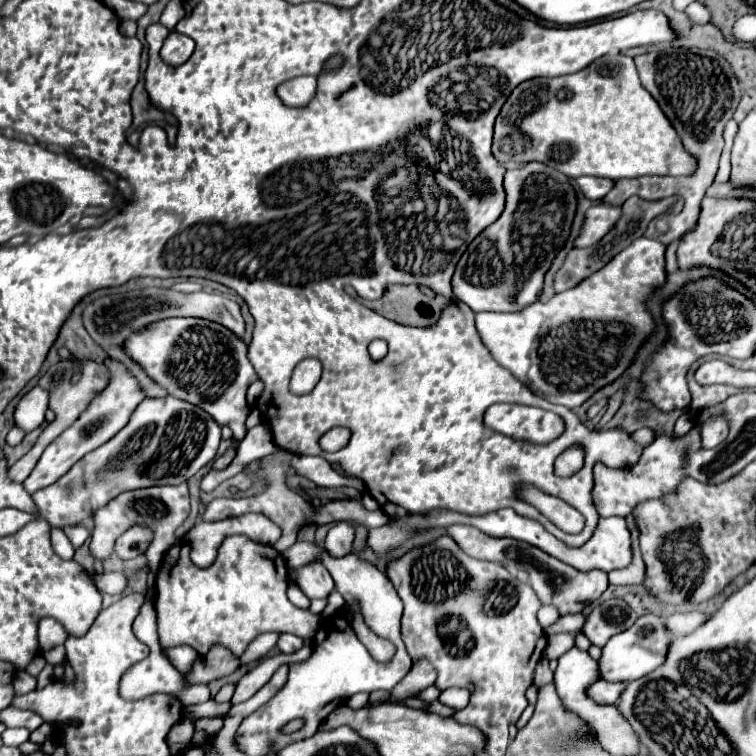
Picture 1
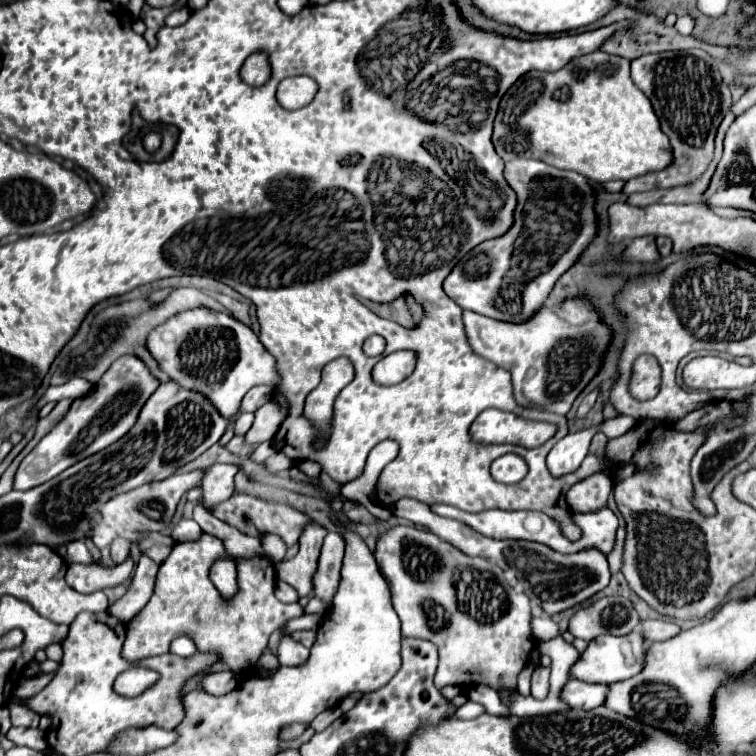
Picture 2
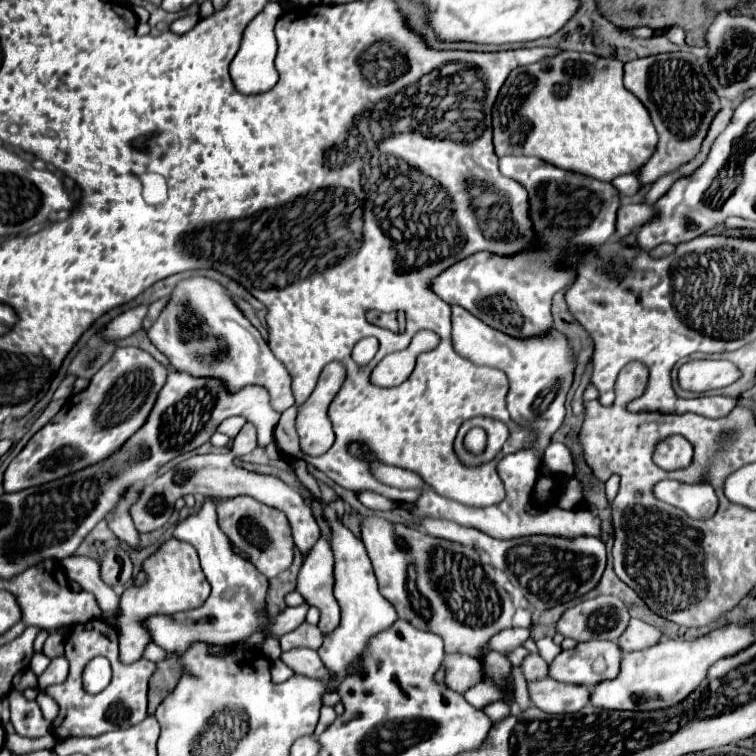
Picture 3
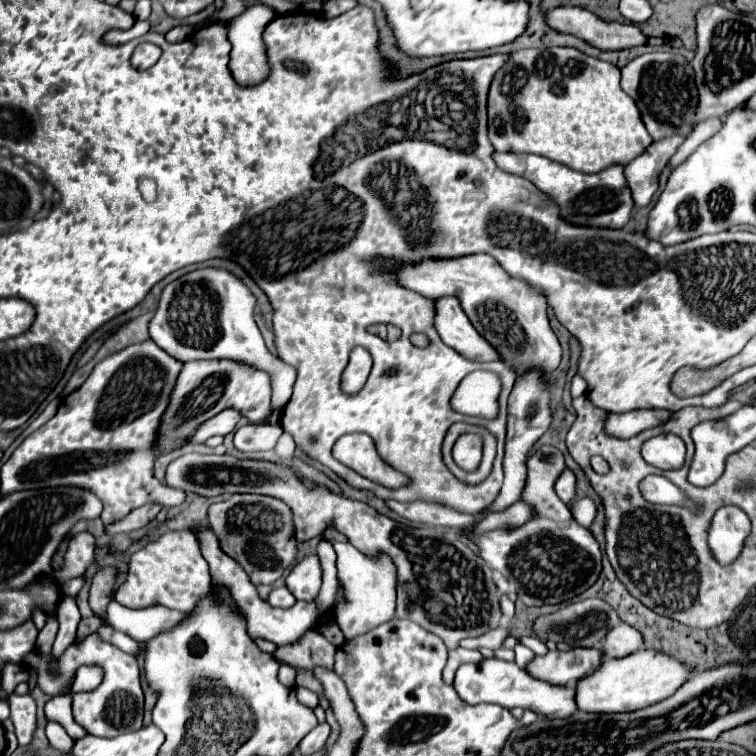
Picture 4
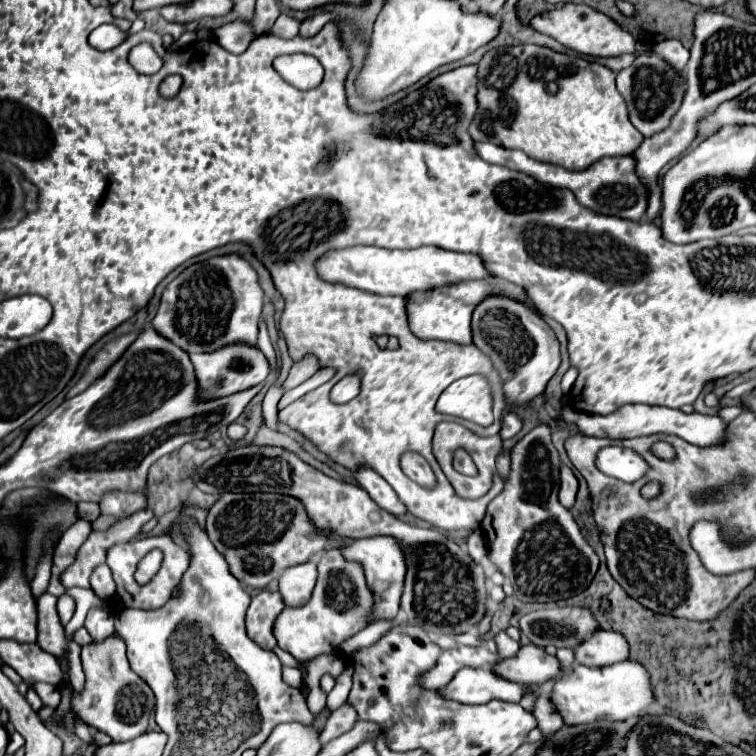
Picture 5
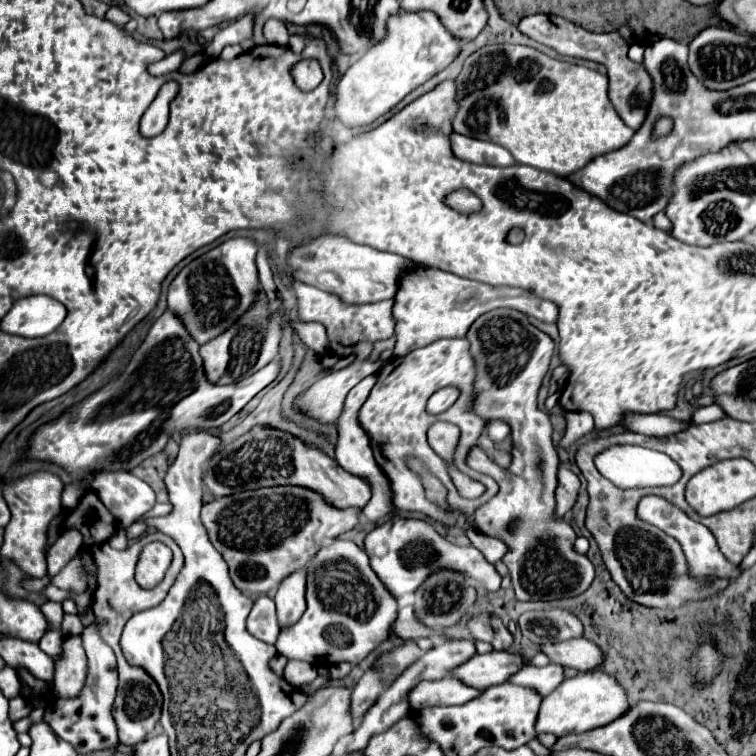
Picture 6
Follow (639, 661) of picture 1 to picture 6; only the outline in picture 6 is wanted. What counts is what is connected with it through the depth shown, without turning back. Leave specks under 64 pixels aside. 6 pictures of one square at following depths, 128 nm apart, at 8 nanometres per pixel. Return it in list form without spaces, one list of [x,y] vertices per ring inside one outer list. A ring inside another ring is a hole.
[[[490,652],[490,654],[476,654],[468,662],[454,668],[450,674],[464,684],[472,684],[472,688],[488,688],[506,682],[510,674],[520,670],[522,660],[510,652]]]

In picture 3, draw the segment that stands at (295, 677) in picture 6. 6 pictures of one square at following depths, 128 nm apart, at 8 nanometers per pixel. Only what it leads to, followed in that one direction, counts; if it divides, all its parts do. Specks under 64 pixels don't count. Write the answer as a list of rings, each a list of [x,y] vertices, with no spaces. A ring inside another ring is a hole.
[[[274,660],[272,666],[270,666],[270,672],[272,672],[272,680],[274,682],[284,682],[284,680],[288,680],[294,674],[292,668],[288,668],[282,660]]]

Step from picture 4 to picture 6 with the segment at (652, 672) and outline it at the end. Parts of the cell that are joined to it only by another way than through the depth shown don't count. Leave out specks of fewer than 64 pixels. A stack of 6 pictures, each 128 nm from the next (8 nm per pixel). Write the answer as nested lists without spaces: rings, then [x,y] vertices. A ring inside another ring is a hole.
[[[602,670],[580,672],[576,680],[564,680],[554,692],[546,696],[536,720],[536,736],[544,732],[550,732],[558,738],[566,734],[582,734],[610,724],[612,720],[622,716],[628,710],[628,706],[630,704],[626,700],[624,688],[620,688],[620,684],[612,676],[608,676]]]

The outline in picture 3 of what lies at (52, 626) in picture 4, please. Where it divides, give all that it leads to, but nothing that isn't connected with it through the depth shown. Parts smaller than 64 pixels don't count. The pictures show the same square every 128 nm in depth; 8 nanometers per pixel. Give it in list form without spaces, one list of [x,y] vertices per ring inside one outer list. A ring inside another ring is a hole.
[[[50,632],[50,636],[44,642],[42,654],[46,654],[48,658],[54,658],[54,656],[58,656],[62,652],[64,652],[64,636],[58,634],[58,632]]]

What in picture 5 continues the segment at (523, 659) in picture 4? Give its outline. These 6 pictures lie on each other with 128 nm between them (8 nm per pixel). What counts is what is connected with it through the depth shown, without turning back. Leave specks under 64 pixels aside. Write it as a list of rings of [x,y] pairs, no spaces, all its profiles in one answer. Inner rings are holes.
[[[498,632],[498,634],[494,636],[494,642],[496,642],[498,654],[500,654],[502,658],[506,658],[506,656],[516,656],[516,652],[518,652],[518,648],[520,648],[520,644],[518,644],[516,640],[512,640],[506,632]]]

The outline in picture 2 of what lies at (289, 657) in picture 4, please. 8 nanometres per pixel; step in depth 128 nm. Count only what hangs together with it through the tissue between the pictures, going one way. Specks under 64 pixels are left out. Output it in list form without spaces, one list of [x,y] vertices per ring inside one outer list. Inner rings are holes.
[[[298,630],[298,632],[292,632],[290,636],[292,636],[292,640],[304,644],[306,648],[310,648],[314,644],[314,640],[316,640],[316,632],[314,630]]]

